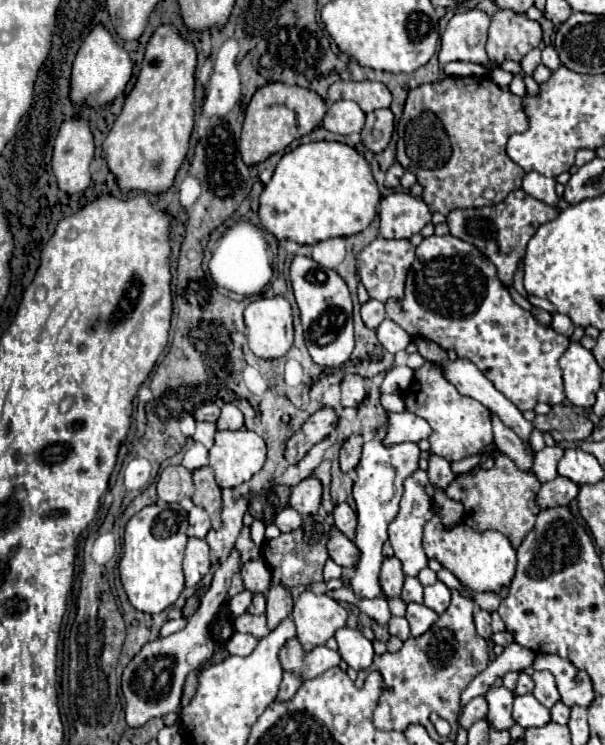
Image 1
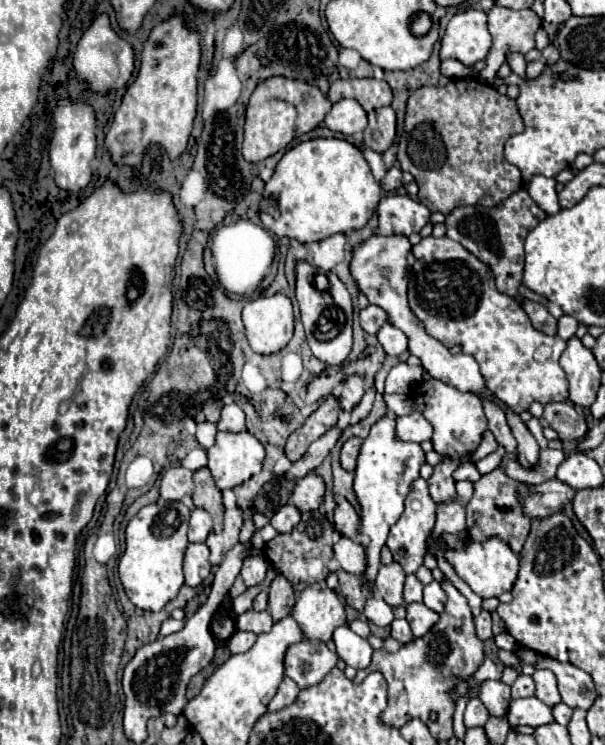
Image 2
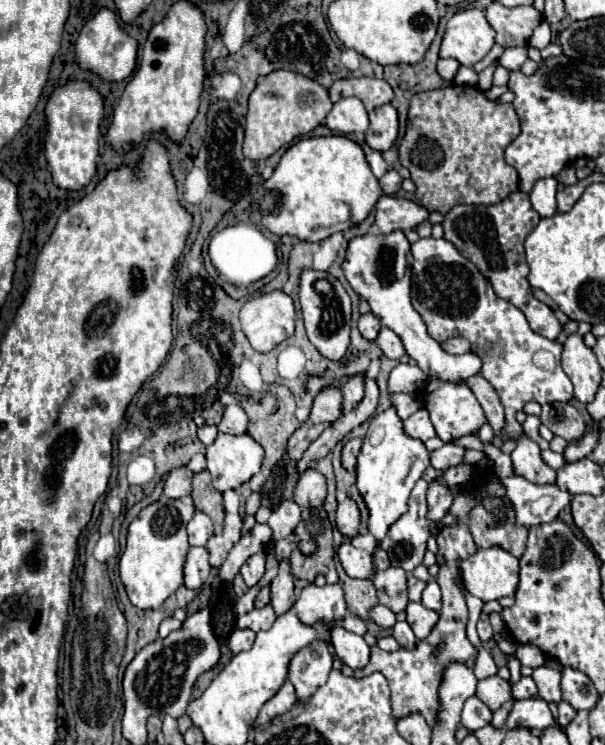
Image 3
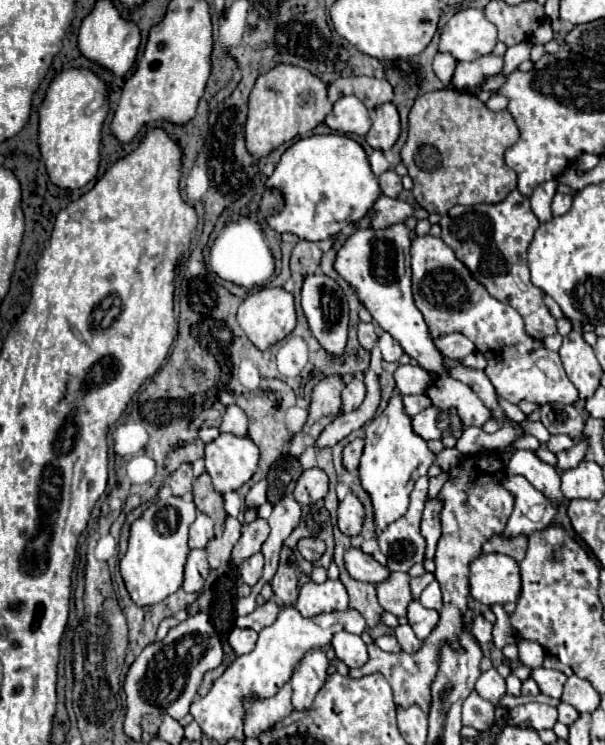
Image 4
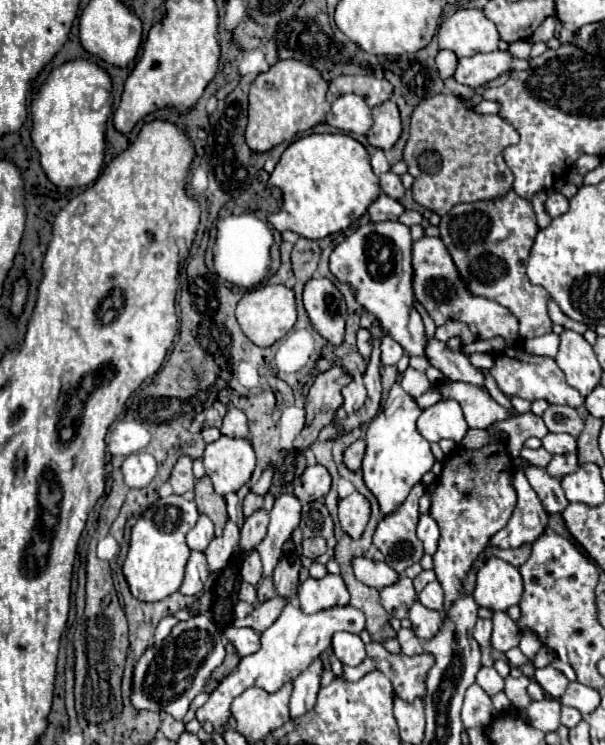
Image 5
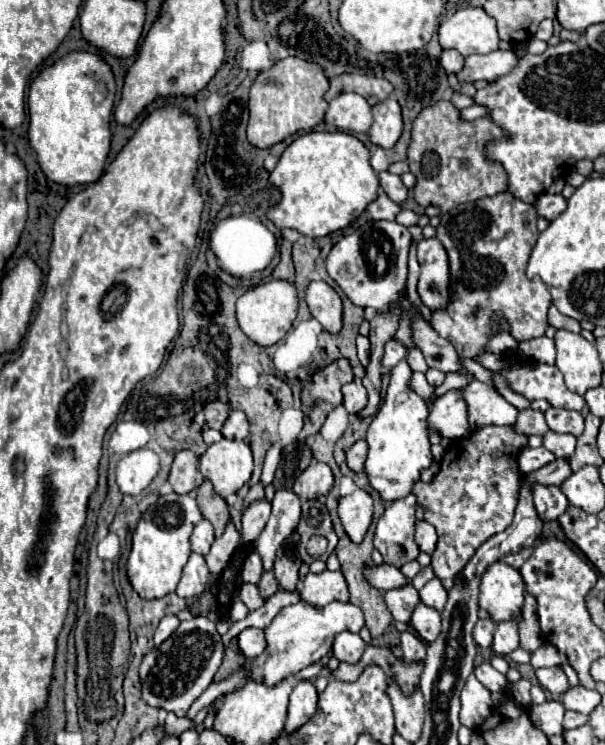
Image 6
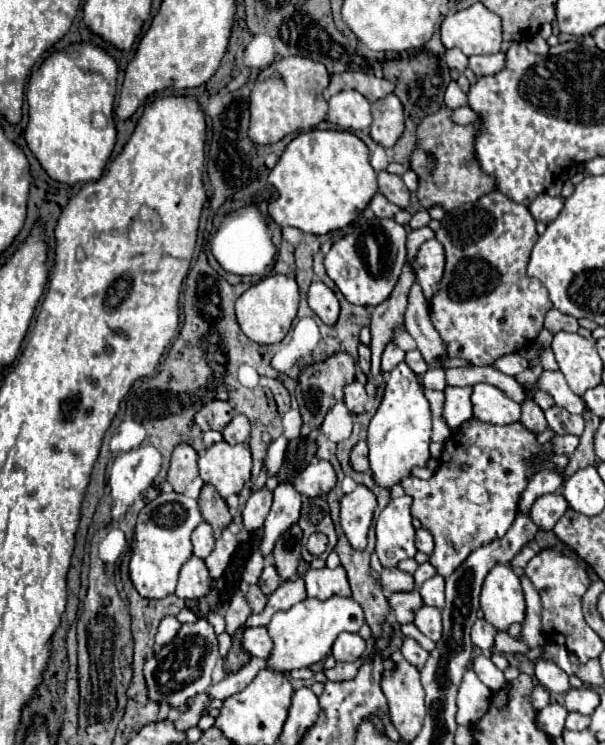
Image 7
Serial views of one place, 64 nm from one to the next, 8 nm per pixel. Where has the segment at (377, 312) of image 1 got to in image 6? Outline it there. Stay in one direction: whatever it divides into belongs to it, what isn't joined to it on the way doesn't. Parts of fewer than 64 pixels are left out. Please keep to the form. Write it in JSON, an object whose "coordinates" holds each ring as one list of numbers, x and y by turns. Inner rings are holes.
{"coordinates":[[358,336,358,358,360,358,360,364,366,368,370,358,370,342,364,336]]}

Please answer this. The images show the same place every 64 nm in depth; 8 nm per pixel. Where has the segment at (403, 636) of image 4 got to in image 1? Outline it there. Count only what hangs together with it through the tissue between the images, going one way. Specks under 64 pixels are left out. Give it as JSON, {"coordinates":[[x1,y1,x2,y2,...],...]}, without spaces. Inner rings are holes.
{"coordinates":[[392,616,390,624,388,624,388,630,392,636,398,636,402,642,410,638,410,628,408,628,408,620,406,618,396,618]]}

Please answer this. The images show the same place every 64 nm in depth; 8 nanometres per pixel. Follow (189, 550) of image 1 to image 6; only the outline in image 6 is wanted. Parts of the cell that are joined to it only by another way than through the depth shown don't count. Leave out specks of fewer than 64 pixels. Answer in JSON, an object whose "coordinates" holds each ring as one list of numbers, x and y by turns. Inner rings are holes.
{"coordinates":[[190,554,190,560,186,562,184,570,182,570,182,578,180,578,180,584,176,588,176,594,178,596,184,596,184,598,194,598,194,596,200,596,208,584,208,566,204,562,204,556,200,554]]}

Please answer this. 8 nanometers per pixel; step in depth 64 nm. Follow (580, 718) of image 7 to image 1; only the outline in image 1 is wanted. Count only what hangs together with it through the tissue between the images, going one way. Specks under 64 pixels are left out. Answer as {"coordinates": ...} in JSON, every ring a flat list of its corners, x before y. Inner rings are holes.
{"coordinates":[[558,702,550,710,550,714,552,714,552,722,556,722,556,724,568,724,568,720,570,720,570,708,564,706,562,702]]}

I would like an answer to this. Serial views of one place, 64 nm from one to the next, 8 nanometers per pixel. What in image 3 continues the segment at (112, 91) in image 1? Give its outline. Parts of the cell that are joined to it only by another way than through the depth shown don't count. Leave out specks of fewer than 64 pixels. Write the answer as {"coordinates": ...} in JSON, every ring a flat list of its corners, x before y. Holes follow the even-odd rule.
{"coordinates":[[102,8,94,18,90,18,84,24,76,42,78,64,82,68,94,70,102,80,110,80,110,82,120,82,132,74,136,66,136,50,138,50,138,42,126,30,120,28,116,14,108,8]]}

